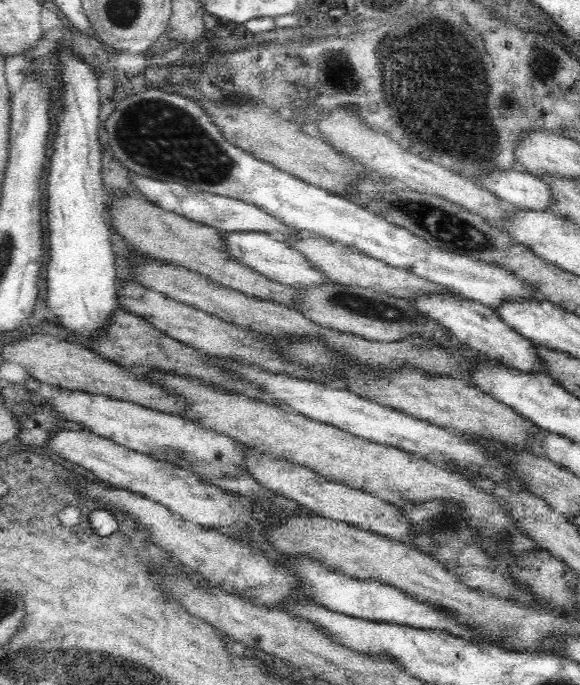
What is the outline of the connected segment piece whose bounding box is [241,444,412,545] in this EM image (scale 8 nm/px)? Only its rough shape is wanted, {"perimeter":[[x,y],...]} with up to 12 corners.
{"perimeter":[[244,444],[245,469],[322,518],[411,545],[396,508]]}

